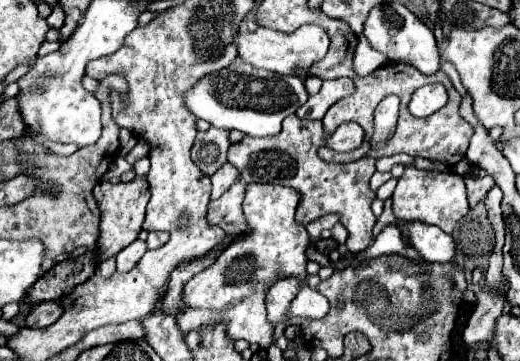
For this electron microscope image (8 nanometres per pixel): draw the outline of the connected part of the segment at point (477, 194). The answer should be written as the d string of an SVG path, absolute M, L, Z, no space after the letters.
M463 176L465 186L467 186L467 198L469 198L469 206L473 208L477 202L481 202L485 198L485 192L489 192L489 188L495 184L495 180L491 176L483 176L483 178L475 178L475 176Z

